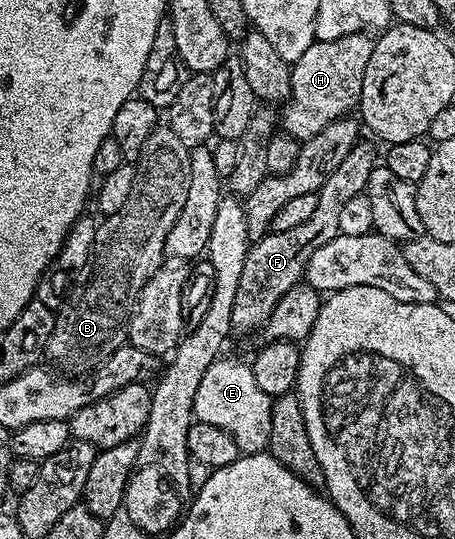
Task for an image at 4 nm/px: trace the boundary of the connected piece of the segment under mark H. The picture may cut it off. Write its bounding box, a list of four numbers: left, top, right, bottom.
[283,33,373,143]

